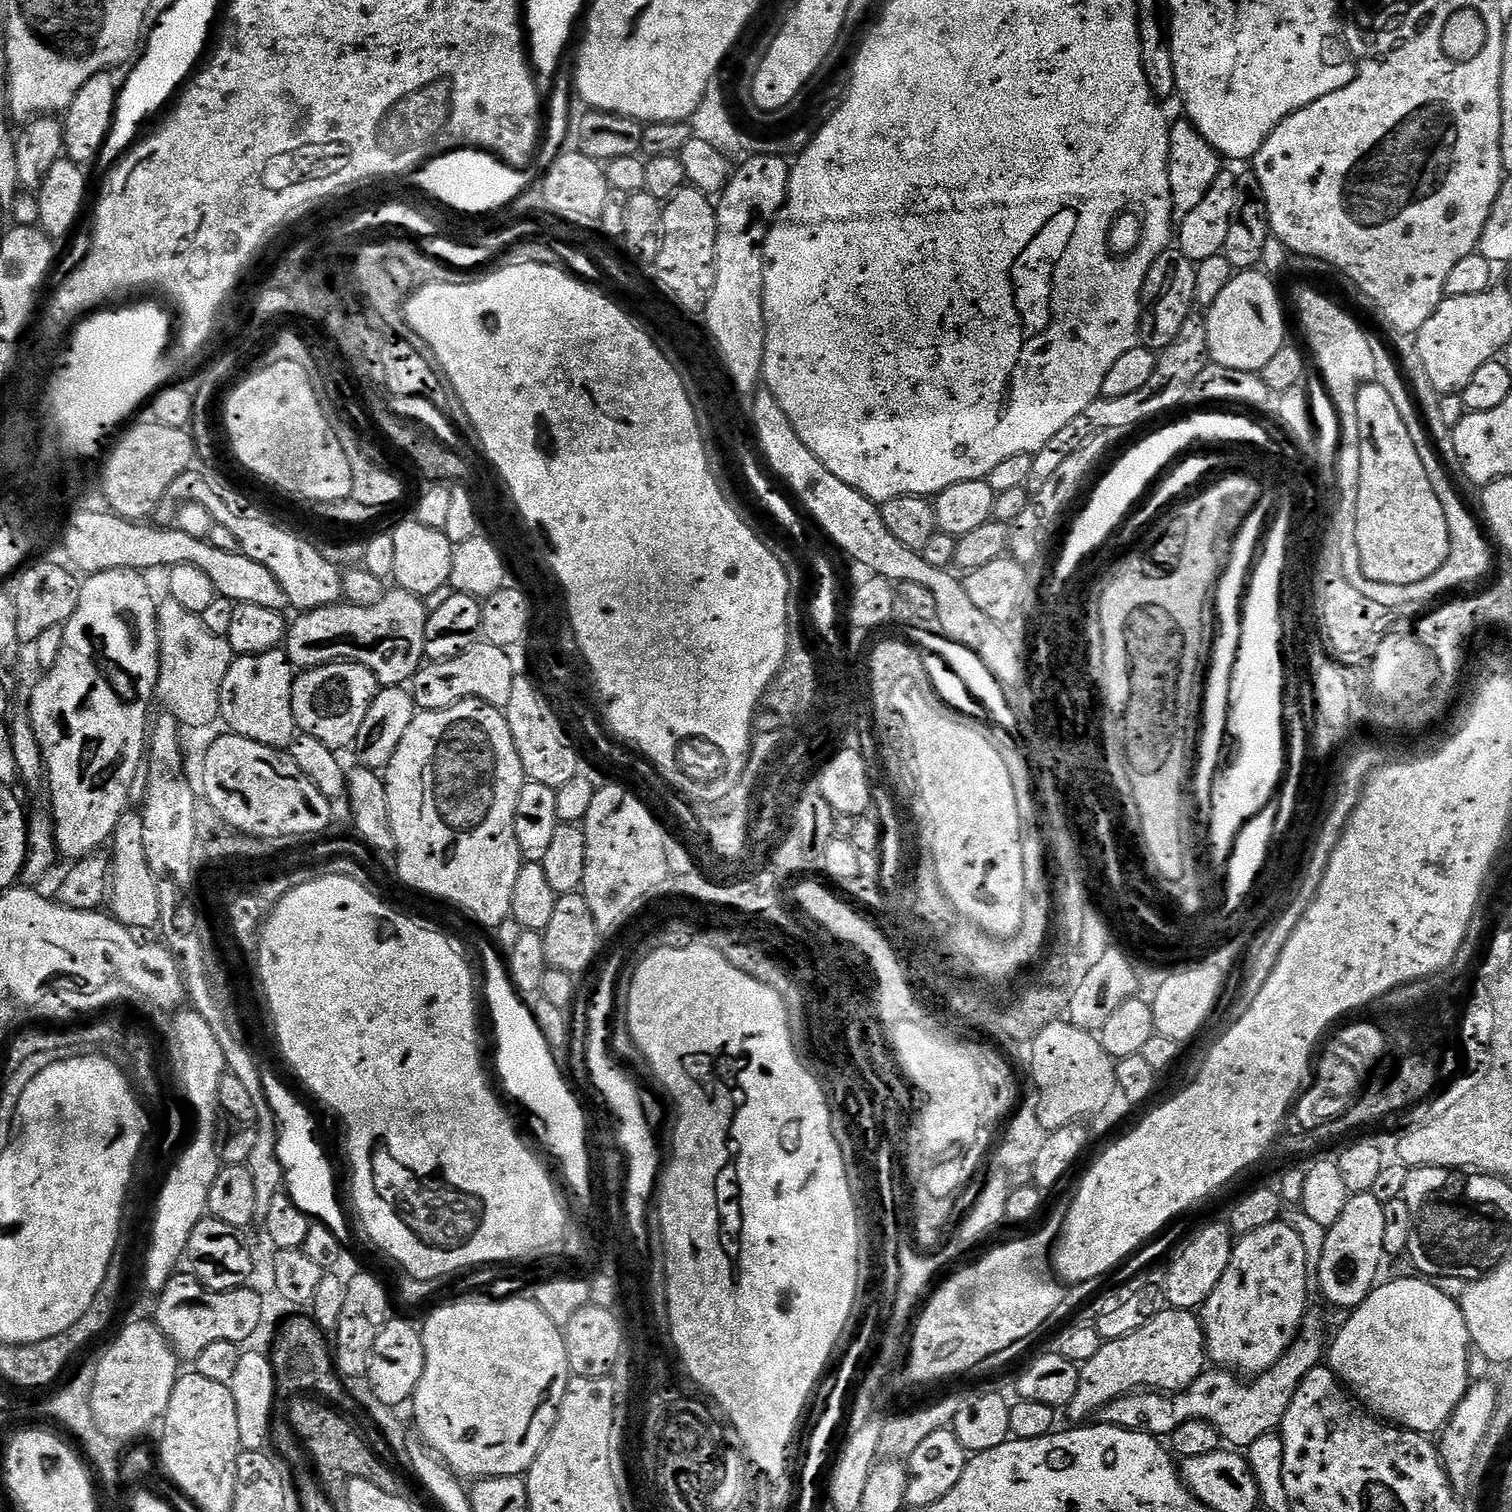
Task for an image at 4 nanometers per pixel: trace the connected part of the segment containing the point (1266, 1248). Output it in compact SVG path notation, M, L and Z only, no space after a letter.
M1285 1222L1262 1226L1262 1230L1247 1232L1233 1243L1230 1266L1214 1286L1210 1298L1199 1309L1204 1325L1206 1356L1213 1365L1249 1377L1268 1372L1288 1353L1309 1315L1308 1309L1308 1248L1296 1228Z

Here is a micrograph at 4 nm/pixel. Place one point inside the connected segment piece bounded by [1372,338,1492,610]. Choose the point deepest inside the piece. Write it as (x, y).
(1470, 559)

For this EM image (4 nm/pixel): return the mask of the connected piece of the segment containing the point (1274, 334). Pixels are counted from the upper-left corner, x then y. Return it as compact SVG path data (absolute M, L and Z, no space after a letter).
M1251 270L1241 271L1233 275L1230 286L1218 294L1218 302L1214 302L1211 308L1207 309L1206 319L1208 322L1208 354L1213 364L1230 366L1233 370L1246 370L1247 372L1261 372L1278 354L1278 350L1284 347L1284 308L1280 305L1280 296L1276 288L1263 271Z

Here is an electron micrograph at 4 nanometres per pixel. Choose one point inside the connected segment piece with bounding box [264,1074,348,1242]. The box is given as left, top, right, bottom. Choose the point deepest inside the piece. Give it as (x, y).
(308, 1178)

